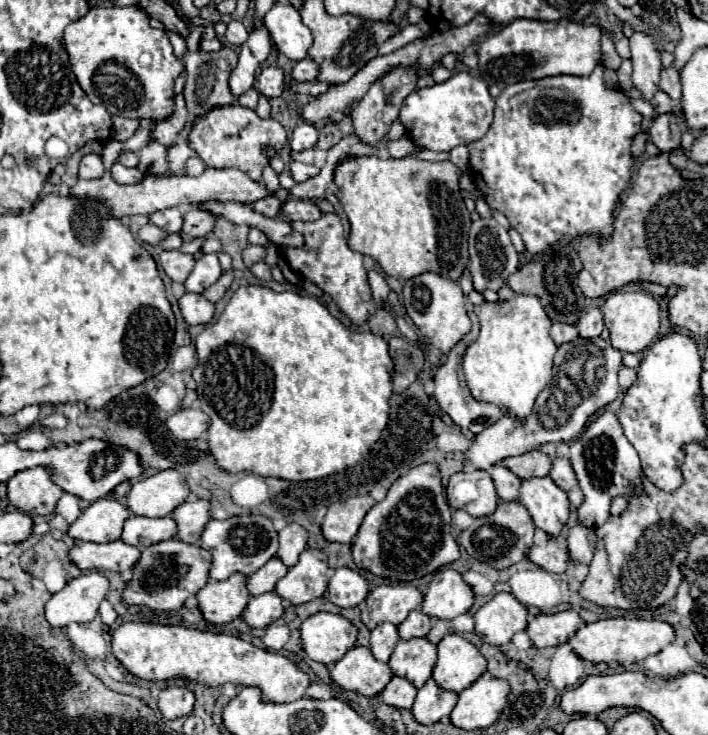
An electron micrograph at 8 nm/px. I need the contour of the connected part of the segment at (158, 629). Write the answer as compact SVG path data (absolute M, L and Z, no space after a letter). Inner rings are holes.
M125 622L115 628L111 636L111 650L117 660L135 676L143 680L171 680L183 676L209 686L235 682L243 686L257 686L265 700L295 702L311 684L307 672L291 658L259 648L231 634L211 634L185 626L163 626L153 622Z

